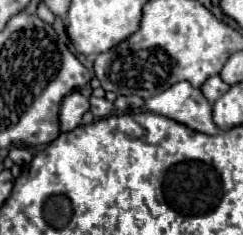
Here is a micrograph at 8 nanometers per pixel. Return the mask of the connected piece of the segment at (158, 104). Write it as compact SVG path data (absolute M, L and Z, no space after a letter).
M187 81L175 83L159 95L145 101L145 109L177 123L187 125L193 131L205 135L217 135L219 129L211 119L211 105L203 97L201 89L191 87Z

